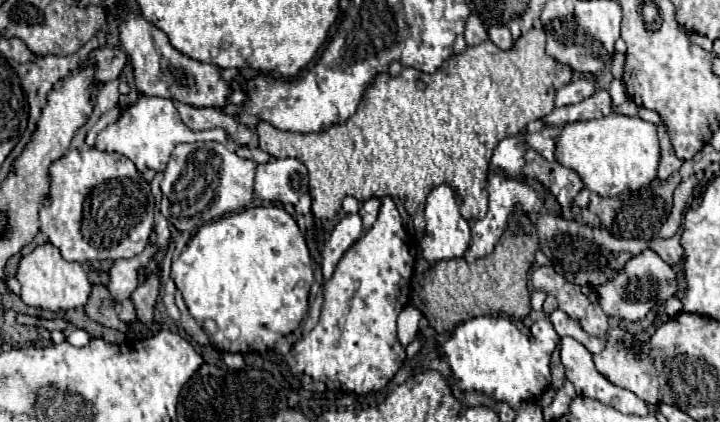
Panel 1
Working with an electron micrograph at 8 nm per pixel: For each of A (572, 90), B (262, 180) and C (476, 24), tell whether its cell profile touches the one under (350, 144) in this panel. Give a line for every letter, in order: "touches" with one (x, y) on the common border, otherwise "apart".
A: touches (560, 87)
B: touches (299, 161)
C: touches (478, 43)

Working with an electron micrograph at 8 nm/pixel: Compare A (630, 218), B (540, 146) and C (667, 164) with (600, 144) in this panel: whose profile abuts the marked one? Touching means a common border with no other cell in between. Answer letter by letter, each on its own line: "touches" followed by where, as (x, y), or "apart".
A: touches (624, 191)
B: touches (555, 143)
C: touches (660, 150)

